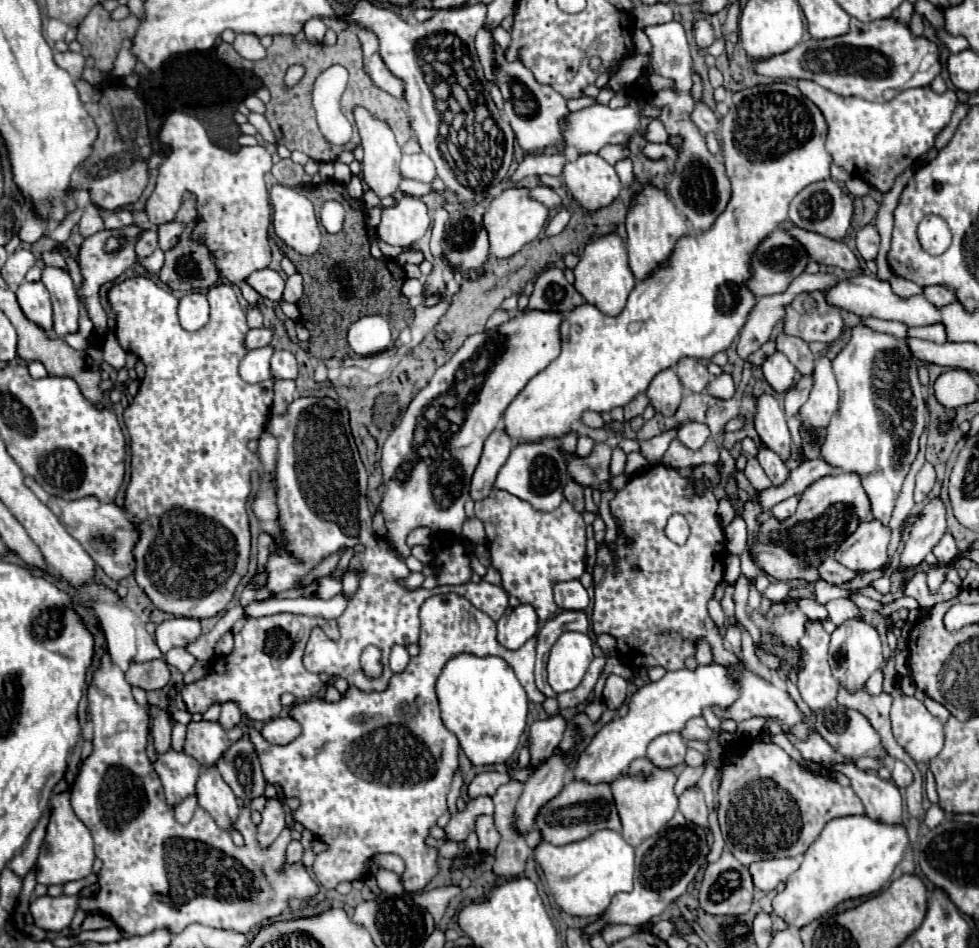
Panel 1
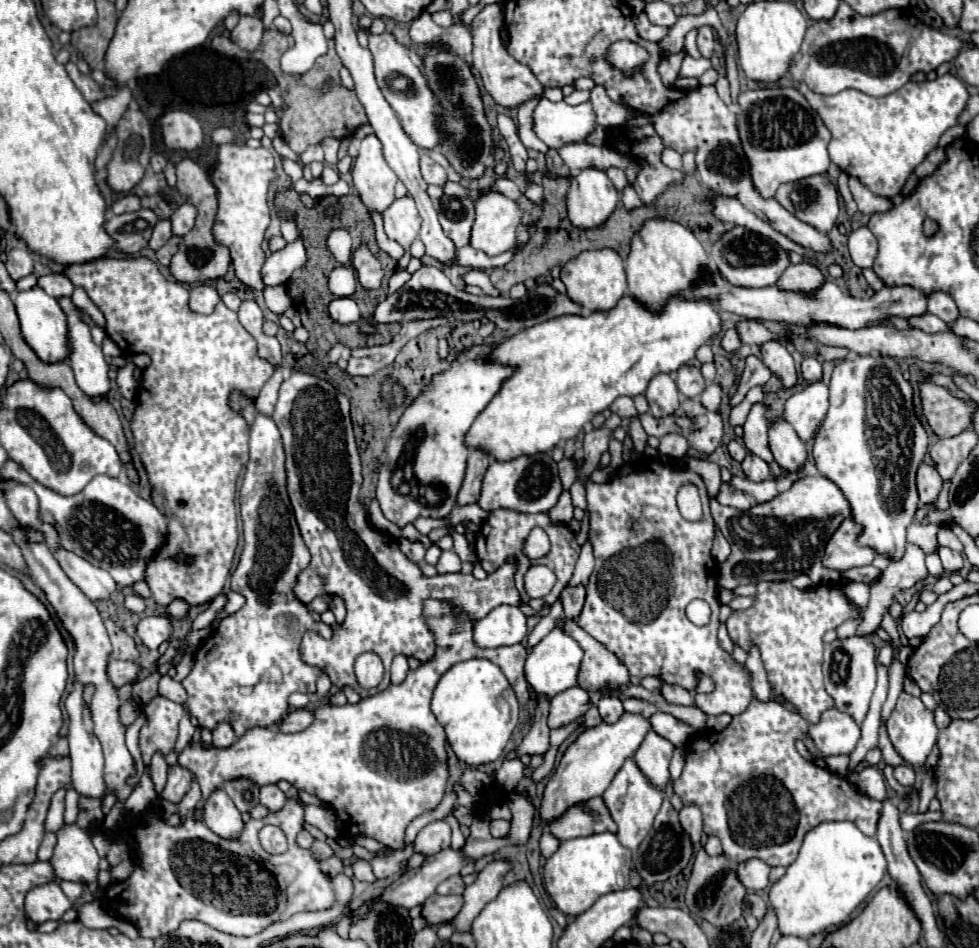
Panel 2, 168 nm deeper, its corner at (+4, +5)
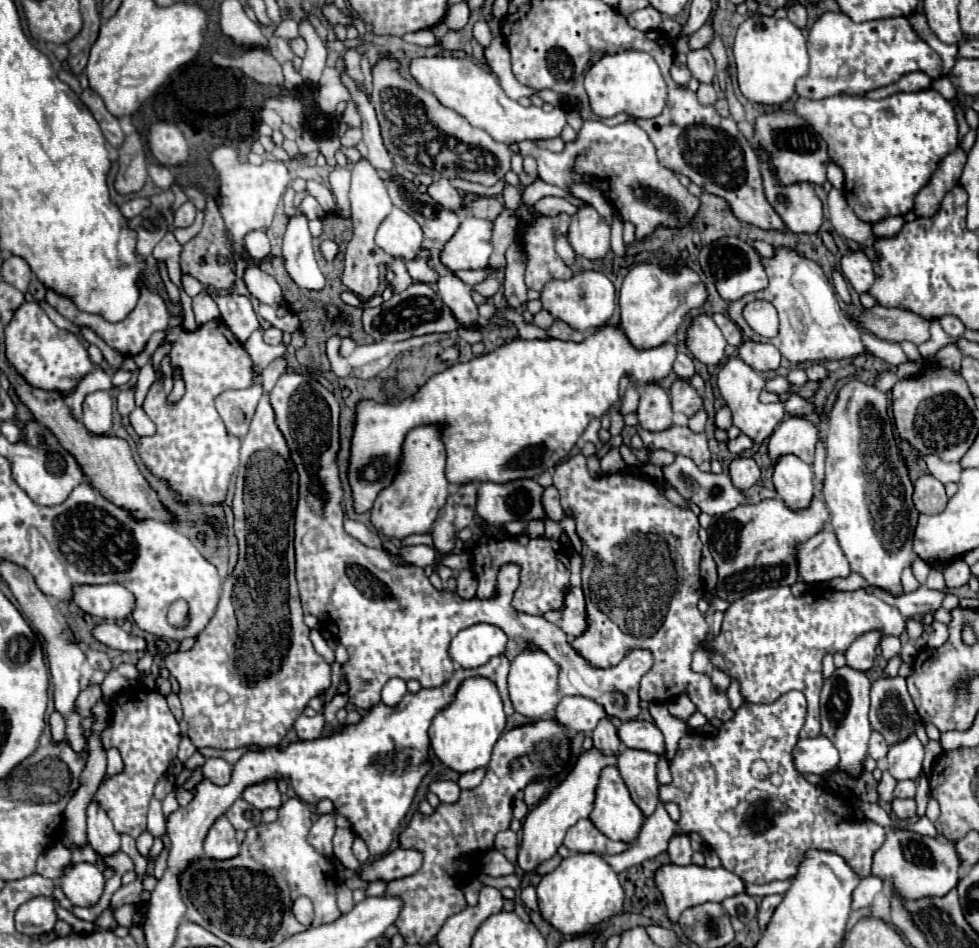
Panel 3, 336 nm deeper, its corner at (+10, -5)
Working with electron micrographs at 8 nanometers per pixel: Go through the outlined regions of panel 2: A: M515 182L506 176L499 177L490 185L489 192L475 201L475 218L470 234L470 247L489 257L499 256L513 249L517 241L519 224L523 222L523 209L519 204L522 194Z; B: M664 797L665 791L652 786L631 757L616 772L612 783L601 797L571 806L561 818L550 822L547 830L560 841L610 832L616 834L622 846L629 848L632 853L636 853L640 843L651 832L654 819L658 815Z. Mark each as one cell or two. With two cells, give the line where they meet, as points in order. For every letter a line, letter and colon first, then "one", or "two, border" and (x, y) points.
A: two, border (489, 191), (500, 192), (518, 202)
B: two, border (601, 796), (616, 826), (616, 834)

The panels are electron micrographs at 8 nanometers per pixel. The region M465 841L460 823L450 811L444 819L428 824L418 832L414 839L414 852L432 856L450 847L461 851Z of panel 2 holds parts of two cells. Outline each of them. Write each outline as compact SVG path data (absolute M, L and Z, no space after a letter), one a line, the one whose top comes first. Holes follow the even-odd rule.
M448 812L447 816L444 818L448 822L448 825L451 827L451 848L461 851L465 847L465 838L460 830L460 823L456 820L452 812Z
M444 819L432 822L422 828L414 839L414 852L424 854L424 856L432 856L446 848L450 848L451 844L451 827Z

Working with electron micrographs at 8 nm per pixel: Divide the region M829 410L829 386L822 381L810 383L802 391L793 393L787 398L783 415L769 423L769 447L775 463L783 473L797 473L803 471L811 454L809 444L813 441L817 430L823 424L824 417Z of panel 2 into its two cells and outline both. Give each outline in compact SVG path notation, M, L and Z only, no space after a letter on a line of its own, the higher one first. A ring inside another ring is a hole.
M822 381L810 383L787 398L782 417L794 431L810 444L829 410L829 386Z
M781 416L769 423L769 447L775 463L783 473L803 471L811 454L809 444L796 434L791 424Z

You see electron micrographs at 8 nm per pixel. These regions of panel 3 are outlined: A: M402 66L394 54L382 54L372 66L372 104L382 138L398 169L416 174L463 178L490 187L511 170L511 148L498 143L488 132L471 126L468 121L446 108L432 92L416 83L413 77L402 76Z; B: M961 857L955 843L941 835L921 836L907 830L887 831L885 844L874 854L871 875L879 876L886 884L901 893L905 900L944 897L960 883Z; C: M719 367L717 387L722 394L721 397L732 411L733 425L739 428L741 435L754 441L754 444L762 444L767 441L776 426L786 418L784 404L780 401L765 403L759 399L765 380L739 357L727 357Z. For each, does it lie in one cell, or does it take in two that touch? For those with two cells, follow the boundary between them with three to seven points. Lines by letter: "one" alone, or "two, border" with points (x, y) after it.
A: one
B: one
C: one

